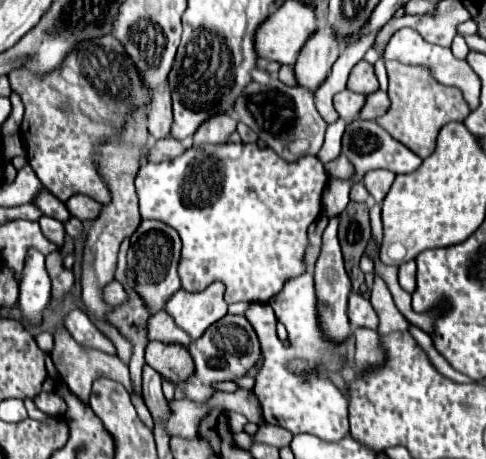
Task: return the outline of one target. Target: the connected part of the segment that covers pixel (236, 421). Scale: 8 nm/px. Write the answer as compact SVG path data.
M225 411L225 415L228 419L230 429L233 433L239 433L244 430L248 420L241 414Z

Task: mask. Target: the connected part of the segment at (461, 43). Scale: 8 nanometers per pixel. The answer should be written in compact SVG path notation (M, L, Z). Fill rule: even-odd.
M456 36L454 40L452 40L452 46L450 46L450 50L452 50L452 54L456 56L456 58L466 58L466 54L468 54L468 46L466 46L466 40L462 38L462 36Z

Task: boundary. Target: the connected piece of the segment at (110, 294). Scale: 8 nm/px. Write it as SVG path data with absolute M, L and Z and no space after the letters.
M118 282L106 284L106 288L102 288L102 296L106 296L106 304L110 304L110 306L118 306L118 304L126 302L126 292L124 292L122 284L118 284Z

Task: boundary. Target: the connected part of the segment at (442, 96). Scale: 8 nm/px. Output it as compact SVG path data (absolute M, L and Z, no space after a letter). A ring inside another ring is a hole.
M386 62L388 72L388 96L390 96L390 110L378 118L376 122L394 136L400 144L410 148L420 158L428 158L434 152L436 136L440 128L448 122L462 122L470 108L462 98L462 92L454 86L444 86L436 82L426 68L414 68L398 62Z

